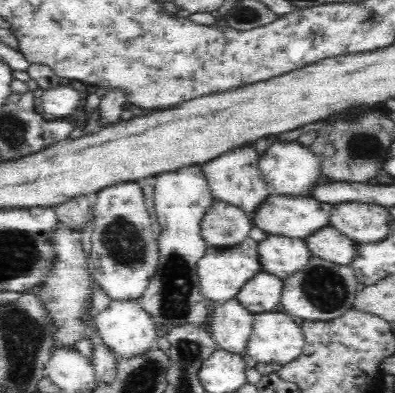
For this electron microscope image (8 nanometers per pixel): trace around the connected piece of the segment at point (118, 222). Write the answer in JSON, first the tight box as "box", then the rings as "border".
{"box":[90,182,159,302],"border":[[[138,182],[126,183],[126,185],[120,185],[107,190],[102,191],[100,195],[93,198],[94,205],[92,206],[93,217],[95,217],[95,222],[93,223],[93,234],[92,245],[90,251],[90,259],[92,260],[92,274],[94,274],[94,279],[96,281],[97,287],[102,289],[108,297],[110,297],[112,302],[136,302],[142,297],[144,290],[148,287],[151,282],[152,276],[156,274],[157,266],[159,263],[159,247],[157,244],[157,237],[151,228],[151,216],[148,213],[147,207],[145,206],[145,198],[143,197],[142,189]]]}

